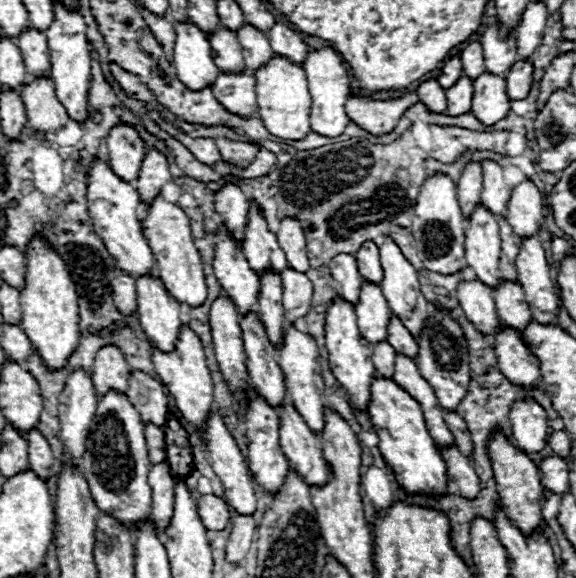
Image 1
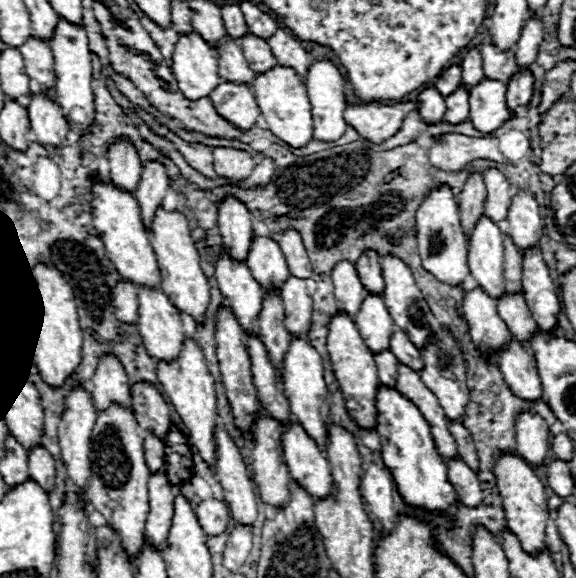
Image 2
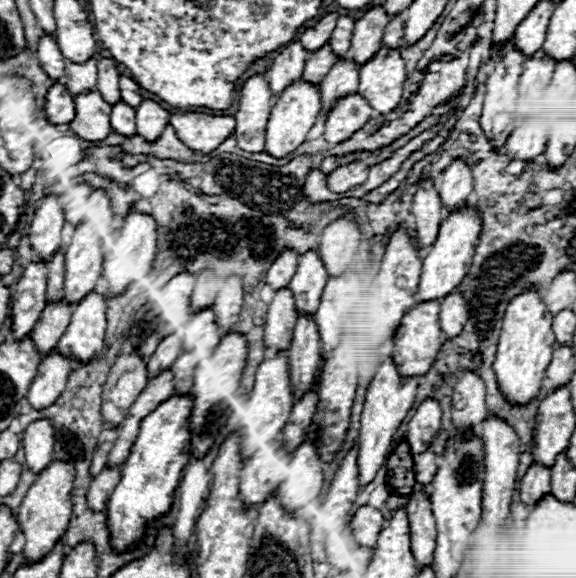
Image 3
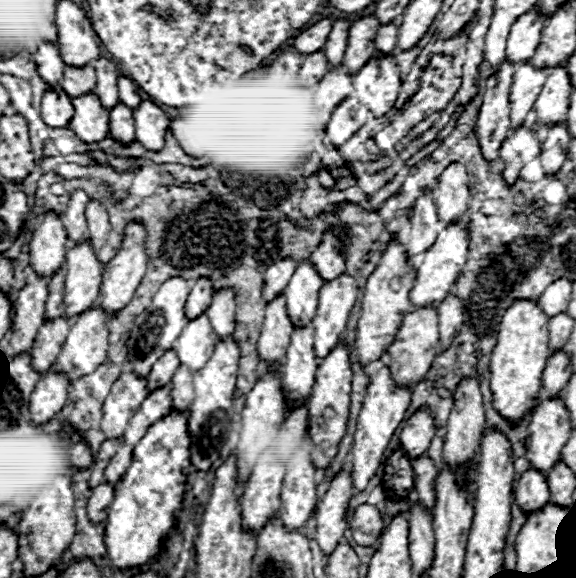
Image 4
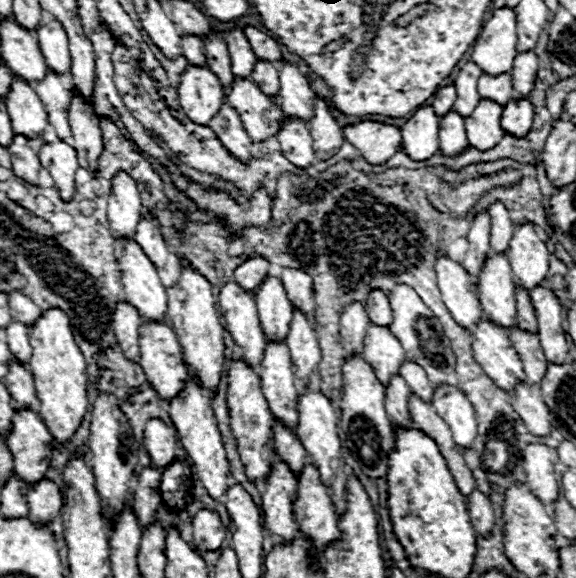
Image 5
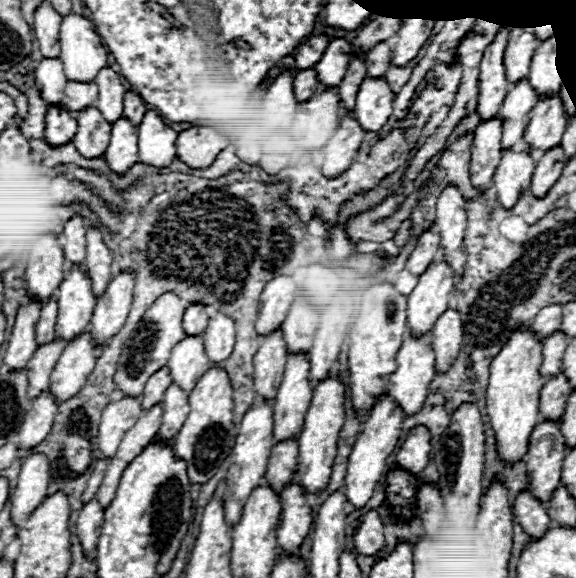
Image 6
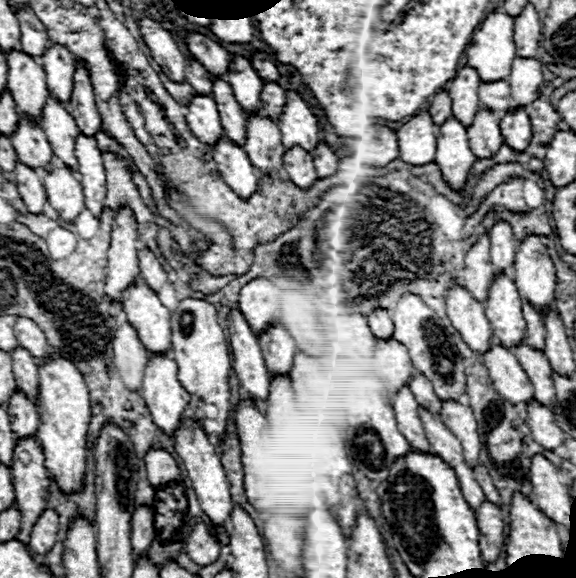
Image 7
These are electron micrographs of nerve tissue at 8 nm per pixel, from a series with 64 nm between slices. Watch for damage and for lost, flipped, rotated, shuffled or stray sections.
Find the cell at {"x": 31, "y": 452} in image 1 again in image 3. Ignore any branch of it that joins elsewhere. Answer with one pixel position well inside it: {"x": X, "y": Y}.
{"x": 535, "y": 482}

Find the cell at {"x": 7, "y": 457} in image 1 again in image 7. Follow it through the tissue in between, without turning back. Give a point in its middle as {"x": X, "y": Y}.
{"x": 9, "y": 525}

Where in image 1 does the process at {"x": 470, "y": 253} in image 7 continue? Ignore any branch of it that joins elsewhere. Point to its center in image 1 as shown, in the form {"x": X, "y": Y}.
{"x": 470, "y": 184}

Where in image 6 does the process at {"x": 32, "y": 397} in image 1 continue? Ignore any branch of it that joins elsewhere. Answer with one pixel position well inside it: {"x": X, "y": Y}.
{"x": 546, "y": 449}

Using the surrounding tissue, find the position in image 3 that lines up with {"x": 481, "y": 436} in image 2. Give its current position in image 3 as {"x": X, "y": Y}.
{"x": 91, "y": 432}

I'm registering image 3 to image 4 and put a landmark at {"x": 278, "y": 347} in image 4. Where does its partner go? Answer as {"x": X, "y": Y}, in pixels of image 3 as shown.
{"x": 281, "y": 351}

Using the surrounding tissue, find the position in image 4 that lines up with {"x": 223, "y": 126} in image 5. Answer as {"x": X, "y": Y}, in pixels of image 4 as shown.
{"x": 352, "y": 126}

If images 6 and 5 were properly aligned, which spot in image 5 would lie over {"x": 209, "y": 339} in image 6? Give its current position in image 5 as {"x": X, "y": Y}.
{"x": 366, "y": 339}

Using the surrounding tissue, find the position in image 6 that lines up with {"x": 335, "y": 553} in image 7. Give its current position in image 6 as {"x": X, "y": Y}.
{"x": 239, "y": 560}

